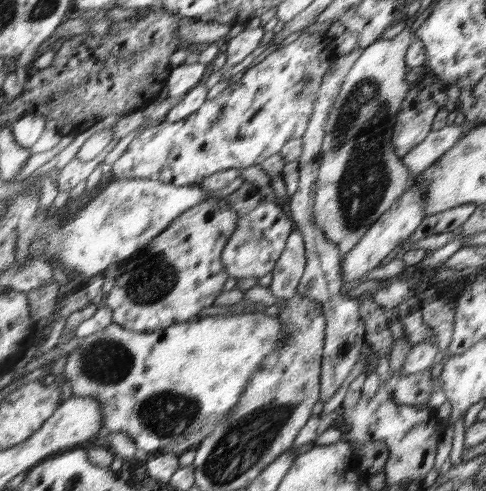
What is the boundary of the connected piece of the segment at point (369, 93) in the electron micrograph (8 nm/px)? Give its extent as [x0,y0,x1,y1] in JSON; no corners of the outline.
[312,27,414,259]

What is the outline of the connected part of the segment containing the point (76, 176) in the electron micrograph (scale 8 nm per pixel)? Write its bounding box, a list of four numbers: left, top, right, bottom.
[56,139,119,191]

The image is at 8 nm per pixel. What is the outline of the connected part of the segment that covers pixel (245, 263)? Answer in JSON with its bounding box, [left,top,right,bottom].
[226,200,295,279]

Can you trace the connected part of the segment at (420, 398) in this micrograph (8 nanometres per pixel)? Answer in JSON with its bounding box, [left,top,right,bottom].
[392,367,434,405]

